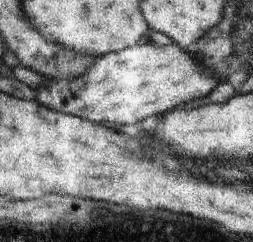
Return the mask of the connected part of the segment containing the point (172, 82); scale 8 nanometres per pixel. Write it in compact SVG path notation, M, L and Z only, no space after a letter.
M148 40L125 48L122 52L95 57L94 64L84 72L84 76L70 75L69 78L49 79L49 81L35 89L35 100L38 103L46 108L55 109L56 112L90 120L93 124L114 124L114 126L134 124L144 118L176 109L176 106L180 106L182 102L207 98L221 83L218 70L203 66L194 52L180 48L176 43L164 46Z

